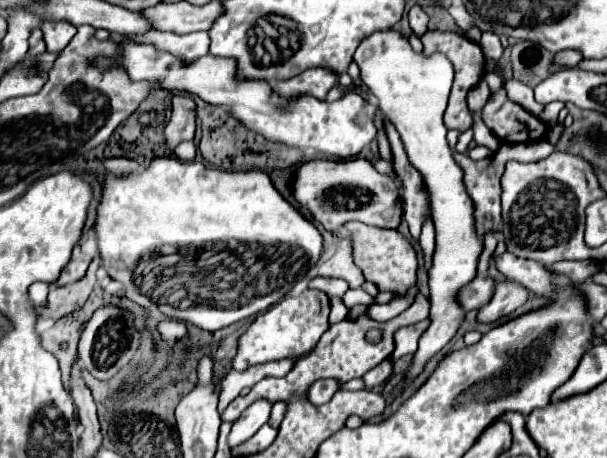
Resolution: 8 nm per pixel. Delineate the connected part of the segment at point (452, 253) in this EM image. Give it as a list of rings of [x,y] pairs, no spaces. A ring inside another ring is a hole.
[[[381,31],[363,39],[353,55],[353,61],[361,67],[363,83],[379,99],[379,109],[391,119],[397,133],[401,135],[409,163],[421,173],[429,195],[431,219],[437,229],[437,245],[429,269],[431,323],[419,339],[419,347],[413,353],[407,373],[393,389],[393,397],[399,397],[415,381],[415,377],[423,373],[425,365],[459,331],[465,319],[465,309],[459,305],[459,291],[477,275],[477,259],[483,251],[483,237],[475,229],[475,207],[465,189],[463,169],[455,163],[453,151],[445,139],[447,127],[443,123],[443,113],[453,83],[451,61],[447,61],[441,53],[431,57],[415,53],[409,41],[395,31]]]

